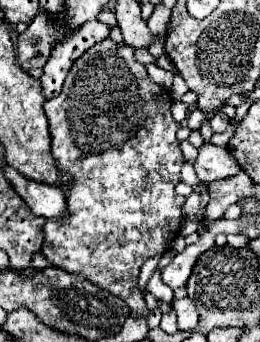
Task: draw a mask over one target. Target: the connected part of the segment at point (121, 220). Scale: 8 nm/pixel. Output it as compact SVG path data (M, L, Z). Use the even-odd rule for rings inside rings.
M111 37L87 49L73 63L63 93L45 101L53 157L61 171L73 175L73 183L65 187L71 215L45 223L43 253L51 265L79 273L101 289L121 297L131 307L131 317L135 319L149 317L151 313L143 299L145 293L137 287L139 269L149 257L169 247L183 223L181 207L185 197L175 193L183 165L179 139L175 137L181 125L171 117L171 105L169 91L149 79L145 65L135 59L135 49L115 43Z

